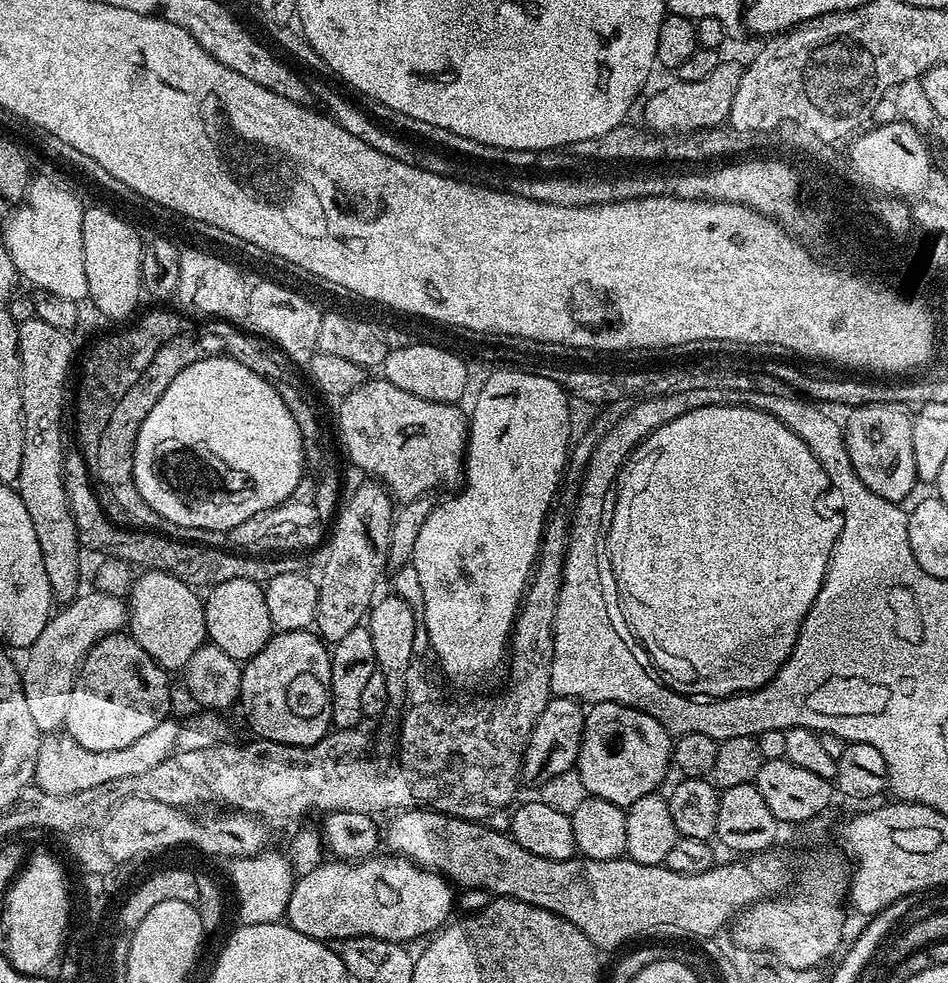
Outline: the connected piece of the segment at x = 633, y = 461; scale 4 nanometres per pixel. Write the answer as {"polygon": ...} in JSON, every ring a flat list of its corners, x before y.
{"polygon":[[729,404,695,408,674,418,666,426,651,432,624,461,614,488,614,503,610,508,610,523,606,528,606,551,614,570,620,608,624,612,628,629,636,637,636,643,648,653,649,661,663,673,675,692,683,692,693,698,719,698,753,692,755,688,769,684,777,670,788,661,802,622,814,598,818,598,834,542,840,537,844,525,839,515,820,516,820,508,816,503,829,488,826,470,822,470,818,458,810,454,810,446,806,446,806,442,802,442,794,430,778,422,778,418,768,412]]}

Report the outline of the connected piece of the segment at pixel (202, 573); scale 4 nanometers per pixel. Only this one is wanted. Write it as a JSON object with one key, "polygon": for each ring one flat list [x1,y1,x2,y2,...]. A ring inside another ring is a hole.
{"polygon":[[79,449,65,451,63,466,63,485,66,498,74,518,75,530,81,547,107,559,122,560,135,567,157,572,169,573,172,577,200,590,211,588,215,584,233,581,234,578,246,578,259,584,267,583,278,574,290,574,303,571,304,565,292,554,276,557,243,554,232,550,220,550,215,545,191,543,176,540,159,532,148,529,125,528,111,522,92,481,91,469,86,466,87,457]]}

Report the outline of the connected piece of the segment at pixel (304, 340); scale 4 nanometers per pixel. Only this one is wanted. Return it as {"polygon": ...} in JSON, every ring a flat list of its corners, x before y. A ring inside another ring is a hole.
{"polygon":[[264,280,261,284,253,283,250,287,247,327,277,349,281,348,288,356,307,357,317,351,321,315,321,309,316,309,302,293,295,292,292,288,283,288,272,280]]}

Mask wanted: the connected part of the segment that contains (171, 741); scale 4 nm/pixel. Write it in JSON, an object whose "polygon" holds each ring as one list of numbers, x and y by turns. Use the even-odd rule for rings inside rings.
{"polygon":[[169,718,158,722,150,734,142,734,142,738,130,742,130,746,122,746,122,750,86,750,86,746,78,746,78,742,67,734,45,735,38,750,35,787,55,796,79,796,84,790,102,786,116,778,142,775,177,751,181,725,175,724,174,720]]}

